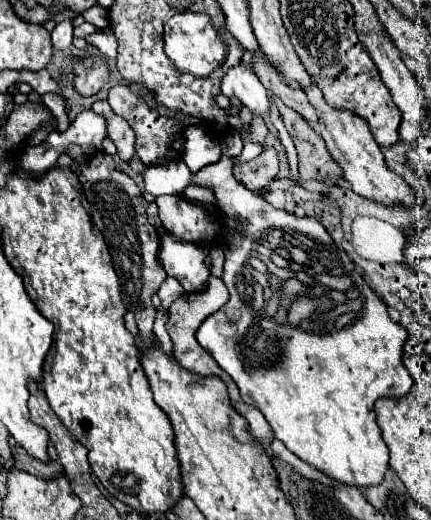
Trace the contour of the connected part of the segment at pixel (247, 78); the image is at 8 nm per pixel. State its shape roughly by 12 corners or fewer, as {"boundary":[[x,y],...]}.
{"boundary":[[242,61],[222,77],[222,93],[268,115],[268,91]]}

